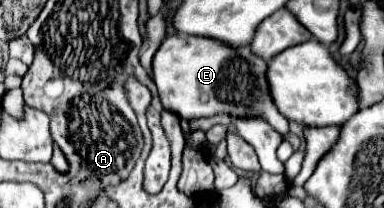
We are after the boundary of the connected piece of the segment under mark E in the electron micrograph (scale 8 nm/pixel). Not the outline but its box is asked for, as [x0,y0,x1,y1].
[153,34,289,134]

